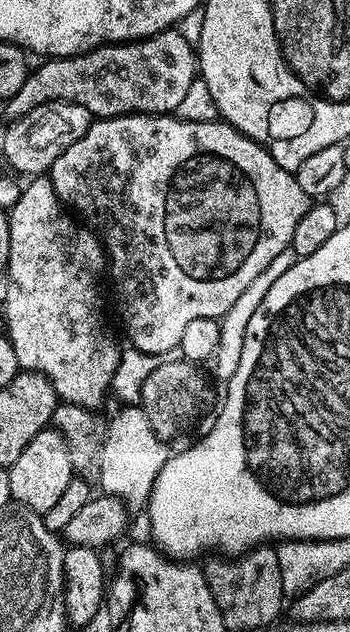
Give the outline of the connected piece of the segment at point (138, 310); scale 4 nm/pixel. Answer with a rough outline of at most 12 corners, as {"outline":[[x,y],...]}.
{"outline":[[95,119],[49,178],[166,356],[313,205],[222,121]]}

